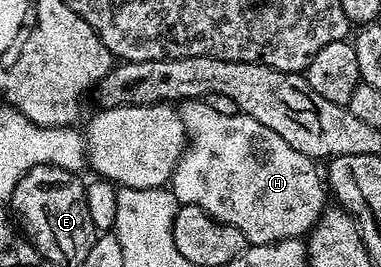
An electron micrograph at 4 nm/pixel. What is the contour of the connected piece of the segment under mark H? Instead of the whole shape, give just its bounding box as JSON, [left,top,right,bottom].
[169,101,329,245]

